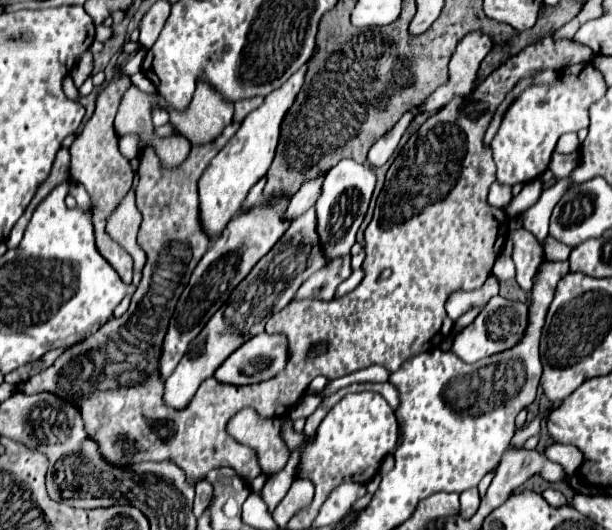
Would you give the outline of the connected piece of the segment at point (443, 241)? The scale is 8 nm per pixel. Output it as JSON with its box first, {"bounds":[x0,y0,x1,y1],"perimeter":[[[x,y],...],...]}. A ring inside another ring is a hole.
{"bounds":[23,37,594,485],"perimeter":[[[544,37],[540,43],[530,45],[530,47],[526,47],[524,51],[520,51],[518,55],[510,57],[504,65],[500,65],[494,73],[490,73],[488,79],[486,79],[478,89],[474,89],[470,95],[466,95],[466,97],[454,97],[446,107],[442,107],[436,115],[432,115],[432,117],[408,139],[408,143],[406,143],[404,149],[398,153],[398,157],[394,159],[394,163],[390,165],[390,169],[388,169],[388,173],[386,173],[386,181],[384,181],[382,195],[380,195],[378,201],[376,201],[374,217],[372,217],[370,225],[366,228],[366,247],[364,247],[366,257],[364,259],[364,265],[362,265],[362,269],[364,269],[366,275],[364,275],[362,283],[360,283],[352,293],[348,293],[348,295],[344,295],[344,297],[340,297],[340,299],[332,299],[332,301],[292,301],[292,303],[286,305],[280,313],[272,315],[270,321],[266,323],[266,331],[268,331],[268,333],[282,333],[282,335],[286,335],[286,339],[288,339],[288,363],[286,363],[286,367],[282,369],[282,373],[278,373],[278,375],[272,377],[270,381],[262,381],[262,383],[258,383],[258,385],[242,385],[242,387],[220,383],[220,381],[216,381],[214,377],[212,377],[212,379],[206,379],[206,381],[200,385],[198,393],[194,395],[192,403],[190,403],[184,411],[174,411],[174,409],[166,407],[164,401],[162,401],[164,383],[162,383],[160,377],[158,377],[158,357],[160,357],[162,339],[164,339],[164,335],[166,335],[166,327],[168,327],[168,321],[170,321],[170,317],[172,317],[172,313],[174,313],[176,301],[178,301],[178,297],[182,295],[182,291],[184,291],[184,287],[186,287],[192,271],[196,269],[198,261],[202,259],[202,255],[206,253],[206,249],[208,249],[208,245],[210,245],[210,241],[206,239],[206,235],[204,235],[204,231],[202,231],[202,227],[200,227],[200,221],[198,221],[198,191],[196,191],[196,183],[198,183],[200,175],[208,169],[208,165],[210,165],[210,161],[216,157],[216,153],[218,153],[218,151],[230,141],[230,137],[238,131],[238,123],[228,125],[228,127],[224,129],[224,133],[222,133],[218,139],[214,139],[212,143],[202,145],[202,147],[192,147],[188,159],[186,159],[178,169],[162,169],[156,153],[154,153],[152,149],[144,149],[142,159],[140,159],[140,207],[138,207],[139,211],[142,211],[142,215],[144,215],[144,223],[141,223],[137,242],[140,247],[146,251],[148,261],[146,261],[146,267],[144,267],[142,281],[140,281],[140,285],[138,285],[138,289],[136,289],[136,295],[132,297],[130,309],[128,309],[122,317],[110,319],[110,321],[108,321],[98,333],[94,333],[92,337],[80,341],[80,343],[74,345],[74,347],[68,347],[68,349],[66,349],[66,357],[58,357],[48,369],[27,380],[23,384],[23,392],[27,395],[44,391],[57,394],[59,393],[58,381],[62,381],[62,393],[66,393],[64,401],[70,401],[72,405],[78,405],[78,407],[100,407],[100,441],[98,441],[98,447],[100,447],[100,453],[102,453],[102,455],[118,455],[118,465],[132,465],[132,463],[142,463],[142,461],[174,461],[182,471],[186,471],[186,477],[188,477],[190,485],[200,483],[200,481],[208,475],[208,471],[212,471],[212,469],[230,467],[230,469],[234,469],[234,471],[238,473],[240,479],[244,479],[246,483],[252,483],[252,481],[262,473],[260,467],[258,467],[258,463],[256,463],[256,459],[254,459],[254,453],[252,453],[248,447],[236,443],[236,441],[226,433],[226,423],[228,423],[228,419],[230,419],[238,409],[250,405],[250,407],[254,407],[254,409],[256,409],[260,415],[264,415],[264,417],[280,417],[280,415],[286,415],[286,413],[292,409],[292,405],[296,405],[298,399],[304,397],[310,381],[312,381],[316,375],[324,375],[326,379],[336,379],[336,377],[348,375],[348,373],[352,373],[352,371],[358,371],[358,369],[370,367],[370,365],[384,365],[390,373],[394,373],[394,371],[398,371],[398,369],[402,367],[402,363],[404,363],[406,359],[418,355],[420,349],[422,349],[422,353],[424,353],[424,351],[430,351],[430,349],[436,349],[436,347],[440,347],[440,343],[450,335],[450,329],[454,327],[454,321],[450,321],[450,317],[448,317],[448,313],[446,313],[446,309],[444,309],[450,293],[454,293],[454,291],[458,291],[458,289],[474,291],[474,289],[482,287],[482,283],[488,279],[488,275],[490,275],[490,271],[492,271],[492,265],[494,265],[496,257],[500,255],[500,249],[502,249],[502,245],[504,245],[504,241],[506,241],[506,237],[508,237],[506,211],[504,211],[504,209],[498,209],[498,207],[492,207],[492,205],[488,203],[488,189],[490,189],[490,185],[496,181],[497,168],[496,165],[494,165],[494,159],[492,159],[492,149],[490,149],[490,145],[484,145],[484,133],[486,133],[486,129],[488,129],[488,125],[490,125],[490,121],[492,121],[498,105],[504,101],[504,97],[508,95],[508,91],[514,89],[514,85],[516,85],[520,79],[532,77],[532,75],[536,75],[536,73],[540,73],[542,69],[548,69],[548,67],[562,67],[562,69],[564,69],[566,65],[576,65],[576,63],[582,63],[582,61],[592,61],[592,55],[594,55],[594,53],[590,51],[590,47],[580,45],[580,43],[576,43],[576,41],[554,41],[552,37]],[[384,267],[390,267],[390,269],[392,269],[392,275],[390,275],[388,279],[380,279],[380,277],[378,277]],[[316,341],[326,341],[326,343],[330,345],[330,347],[328,347],[328,353],[326,353],[324,357],[318,357],[318,359],[308,359],[308,357],[306,357],[308,347],[310,347],[312,343],[316,343]]]}

